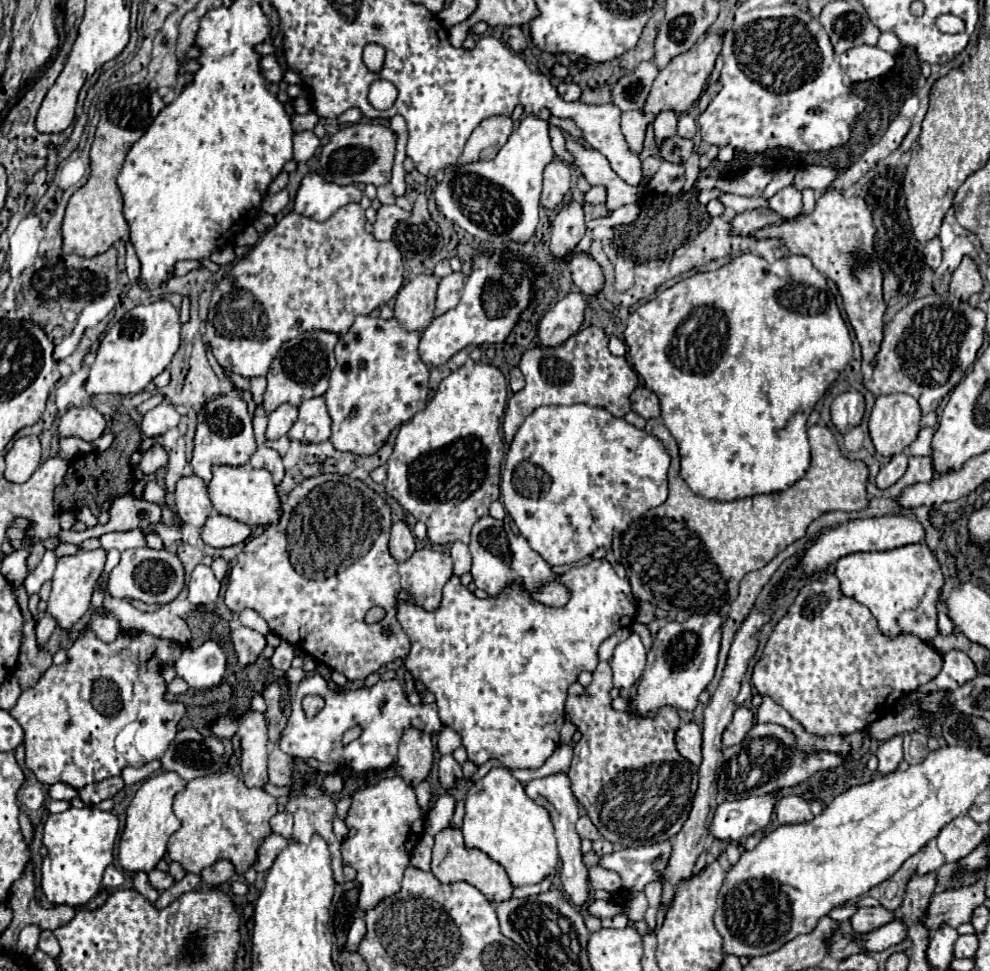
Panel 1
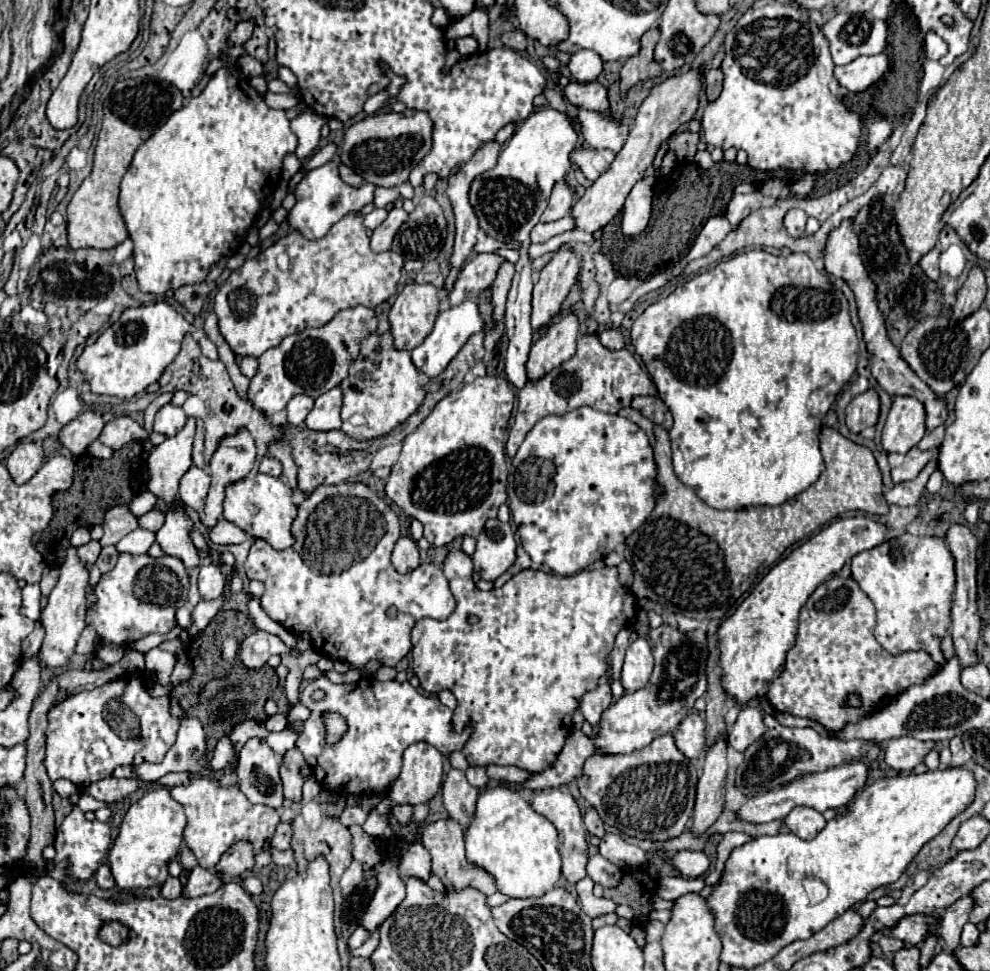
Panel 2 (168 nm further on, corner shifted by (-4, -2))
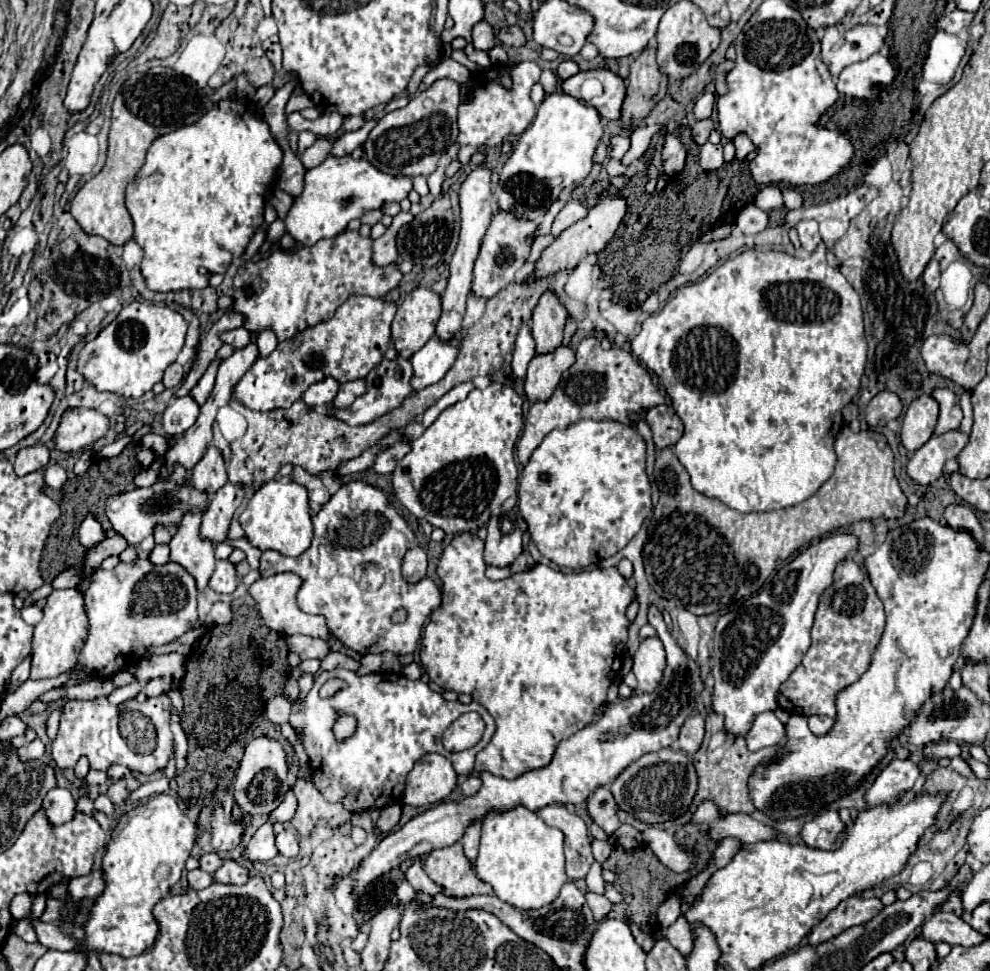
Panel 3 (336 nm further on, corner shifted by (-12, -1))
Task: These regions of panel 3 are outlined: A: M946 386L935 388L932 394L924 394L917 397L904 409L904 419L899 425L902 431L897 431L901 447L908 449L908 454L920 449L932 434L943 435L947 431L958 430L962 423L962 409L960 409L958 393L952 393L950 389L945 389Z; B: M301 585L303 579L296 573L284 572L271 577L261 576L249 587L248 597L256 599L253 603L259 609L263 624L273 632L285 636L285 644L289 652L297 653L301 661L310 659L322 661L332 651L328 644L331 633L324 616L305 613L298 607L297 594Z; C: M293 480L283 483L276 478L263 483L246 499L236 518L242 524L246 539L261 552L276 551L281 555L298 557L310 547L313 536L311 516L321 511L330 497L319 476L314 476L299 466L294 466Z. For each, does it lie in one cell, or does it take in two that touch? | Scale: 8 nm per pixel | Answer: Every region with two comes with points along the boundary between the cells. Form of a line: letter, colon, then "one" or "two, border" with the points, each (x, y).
A: two, border (930, 394), (938, 403), (935, 433)
B: two, border (285, 636), (300, 633), (327, 640)
C: two, border (292, 480), (306, 490), (308, 505), (312, 514)

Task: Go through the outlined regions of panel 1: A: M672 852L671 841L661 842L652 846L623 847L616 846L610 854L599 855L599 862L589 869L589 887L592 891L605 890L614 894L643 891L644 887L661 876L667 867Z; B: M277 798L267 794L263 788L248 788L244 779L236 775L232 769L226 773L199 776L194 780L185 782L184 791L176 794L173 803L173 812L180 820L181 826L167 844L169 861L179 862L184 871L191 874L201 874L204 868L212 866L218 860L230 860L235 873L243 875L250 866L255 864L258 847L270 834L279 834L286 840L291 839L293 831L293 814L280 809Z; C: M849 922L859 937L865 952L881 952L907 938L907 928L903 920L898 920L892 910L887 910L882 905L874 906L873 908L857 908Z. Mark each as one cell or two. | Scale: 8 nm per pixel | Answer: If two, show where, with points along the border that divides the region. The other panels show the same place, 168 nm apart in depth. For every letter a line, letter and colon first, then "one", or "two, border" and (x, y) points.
A: two, border (597, 864), (615, 871), (620, 876), (622, 889)
B: two, border (280, 809), (268, 821), (272, 832)
C: two, border (897, 919), (893, 919), (858, 936)

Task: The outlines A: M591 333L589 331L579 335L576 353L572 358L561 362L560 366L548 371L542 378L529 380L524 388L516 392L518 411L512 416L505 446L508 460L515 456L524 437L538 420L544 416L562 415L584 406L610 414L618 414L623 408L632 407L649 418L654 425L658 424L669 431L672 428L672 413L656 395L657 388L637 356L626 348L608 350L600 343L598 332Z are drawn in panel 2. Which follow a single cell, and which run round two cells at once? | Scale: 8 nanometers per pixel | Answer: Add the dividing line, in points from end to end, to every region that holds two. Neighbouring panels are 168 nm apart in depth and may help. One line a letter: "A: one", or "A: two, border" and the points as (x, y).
A: two, border (655, 394), (636, 395), (630, 402), (631, 406)

